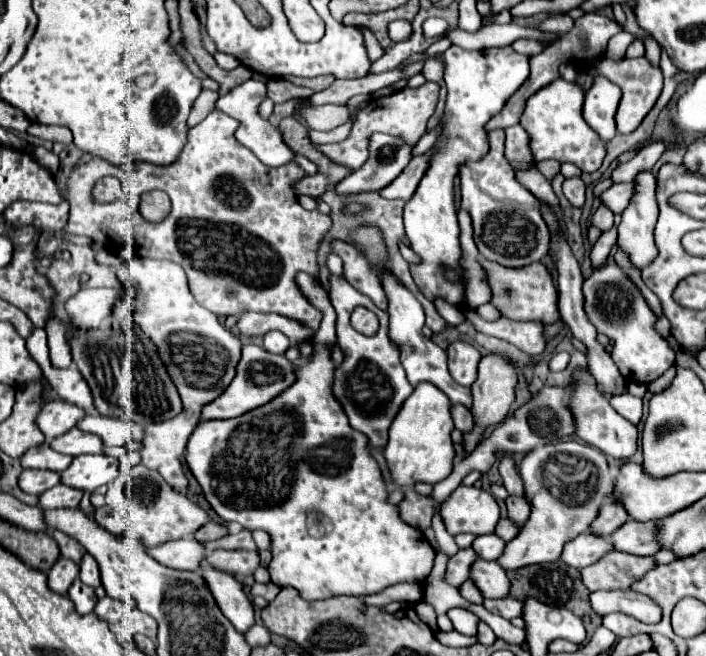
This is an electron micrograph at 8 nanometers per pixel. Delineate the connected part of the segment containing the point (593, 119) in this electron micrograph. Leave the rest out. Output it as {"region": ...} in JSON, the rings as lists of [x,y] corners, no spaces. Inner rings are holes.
{"region":[[[596,77],[592,89],[586,93],[584,119],[600,135],[602,141],[610,141],[616,135],[614,115],[620,101],[618,85],[604,77]]]}

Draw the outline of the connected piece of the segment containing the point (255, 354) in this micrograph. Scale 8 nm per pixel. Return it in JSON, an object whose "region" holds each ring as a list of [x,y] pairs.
{"region":[[[244,345],[242,359],[238,363],[238,373],[236,373],[234,381],[228,385],[228,389],[226,389],[226,393],[222,393],[222,397],[218,397],[210,405],[206,405],[206,409],[202,411],[202,419],[232,419],[232,417],[244,415],[256,407],[266,405],[268,401],[278,397],[278,393],[286,391],[296,381],[294,371],[296,371],[296,365],[292,361],[288,361],[284,355],[268,353],[266,349],[262,349],[258,345]]]}

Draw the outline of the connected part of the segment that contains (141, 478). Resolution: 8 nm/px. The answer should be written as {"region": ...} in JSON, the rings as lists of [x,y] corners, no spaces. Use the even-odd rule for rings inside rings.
{"region":[[[134,465],[130,469],[130,475],[126,481],[122,481],[122,477],[118,477],[108,487],[106,501],[108,499],[110,499],[110,505],[116,507],[124,515],[124,519],[130,523],[132,531],[138,533],[144,549],[152,549],[152,547],[162,545],[166,541],[176,541],[186,535],[192,535],[210,521],[210,515],[202,507],[192,503],[186,495],[176,493],[160,477],[160,473],[146,469],[144,465]]]}

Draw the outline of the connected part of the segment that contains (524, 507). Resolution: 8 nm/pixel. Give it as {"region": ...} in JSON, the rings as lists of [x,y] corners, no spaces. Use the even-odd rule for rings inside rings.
{"region":[[[508,495],[506,505],[508,505],[508,517],[510,517],[512,521],[518,521],[518,525],[522,525],[522,523],[530,517],[530,505],[528,505],[526,497]]]}

